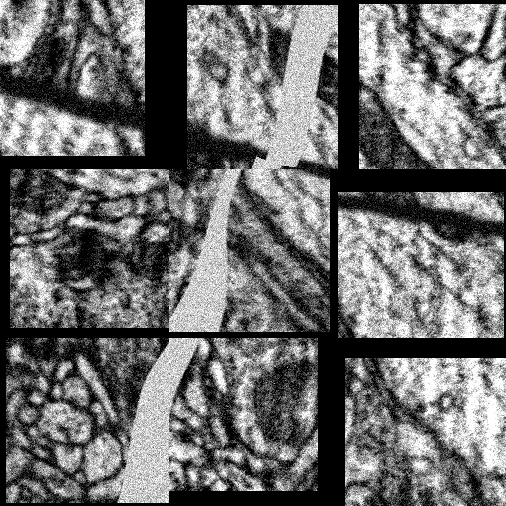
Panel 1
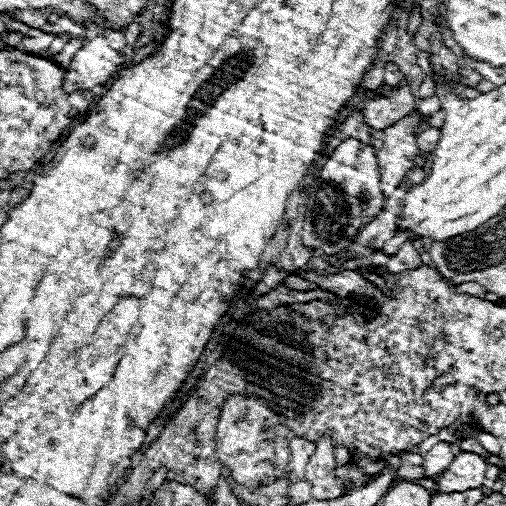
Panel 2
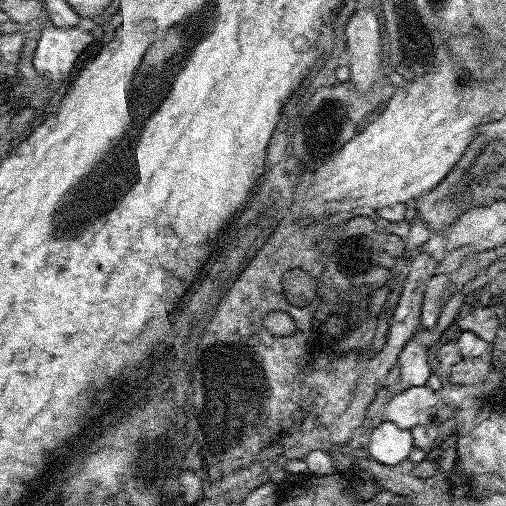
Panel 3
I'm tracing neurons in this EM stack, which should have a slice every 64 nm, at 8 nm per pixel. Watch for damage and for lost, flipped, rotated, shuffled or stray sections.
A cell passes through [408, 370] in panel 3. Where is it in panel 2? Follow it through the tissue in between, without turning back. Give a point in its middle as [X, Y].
[440, 456]

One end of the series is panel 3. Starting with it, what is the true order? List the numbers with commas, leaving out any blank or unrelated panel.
3, 1, 2

